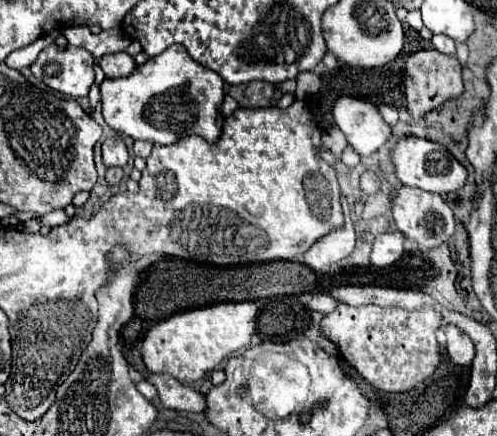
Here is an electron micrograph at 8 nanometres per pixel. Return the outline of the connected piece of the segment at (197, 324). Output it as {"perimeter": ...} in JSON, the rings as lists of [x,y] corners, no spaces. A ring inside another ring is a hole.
{"perimeter":[[[244,301],[220,302],[174,313],[145,333],[141,348],[142,359],[150,373],[170,373],[180,383],[198,381],[230,353],[250,345],[250,337],[256,331],[257,312],[252,301]]]}

